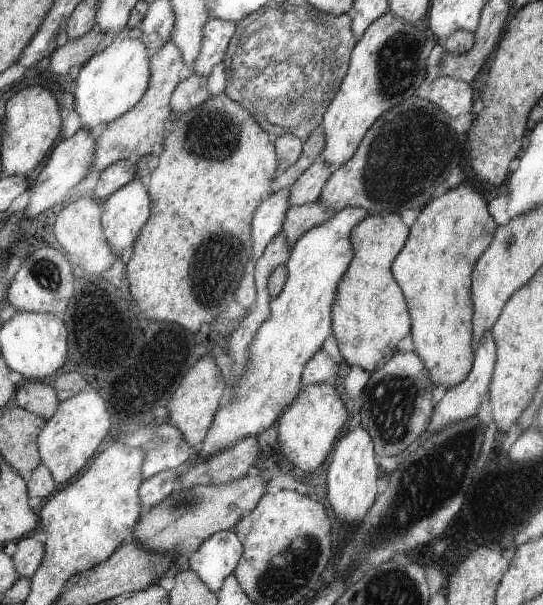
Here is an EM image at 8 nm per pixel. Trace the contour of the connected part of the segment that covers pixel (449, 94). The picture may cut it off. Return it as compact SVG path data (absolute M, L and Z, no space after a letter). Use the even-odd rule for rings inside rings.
M449 76L439 77L431 82L427 99L451 118L456 118L459 115L471 114L473 91L471 85L465 81Z

